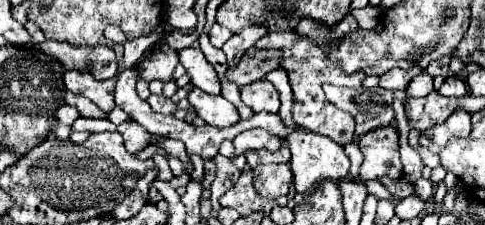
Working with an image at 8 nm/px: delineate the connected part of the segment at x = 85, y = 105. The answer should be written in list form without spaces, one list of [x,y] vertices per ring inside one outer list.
[[[67,91],[67,95],[65,95],[65,103],[67,105],[73,105],[73,107],[77,107],[79,109],[79,113],[83,115],[83,117],[95,117],[95,119],[105,119],[105,111],[101,111],[93,101],[89,101],[87,97],[79,97],[79,95],[73,95],[71,91]]]

